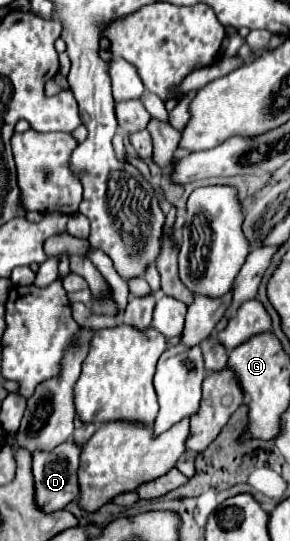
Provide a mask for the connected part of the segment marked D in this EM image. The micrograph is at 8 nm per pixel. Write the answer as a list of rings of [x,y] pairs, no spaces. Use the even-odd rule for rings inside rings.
[[[67,441],[59,447],[55,447],[51,453],[35,453],[33,455],[35,503],[41,511],[55,513],[55,511],[65,509],[71,501],[77,499],[77,495],[79,495],[79,483],[77,483],[79,455],[81,455],[81,447],[77,447],[73,441]]]

